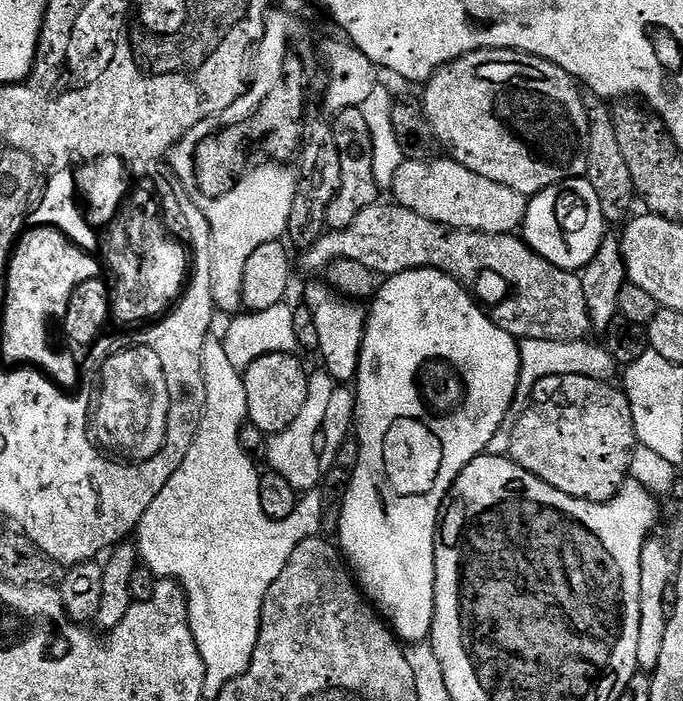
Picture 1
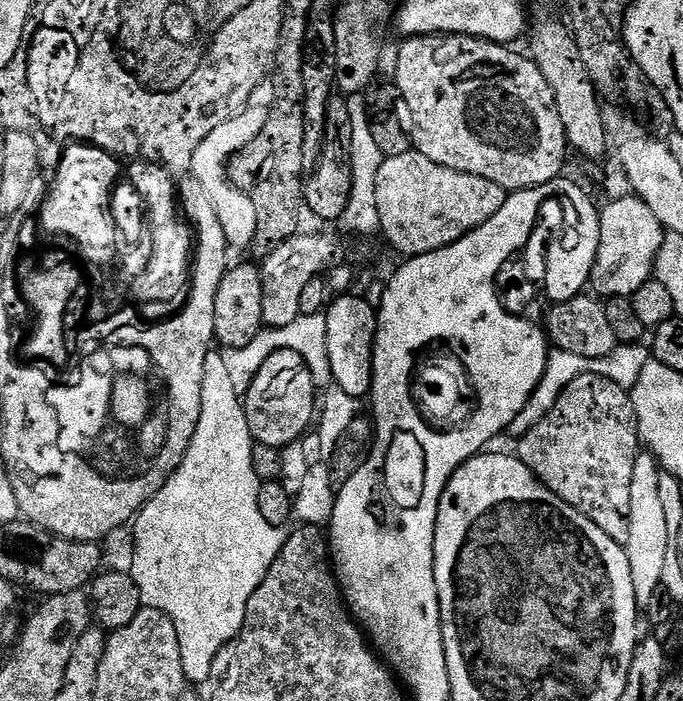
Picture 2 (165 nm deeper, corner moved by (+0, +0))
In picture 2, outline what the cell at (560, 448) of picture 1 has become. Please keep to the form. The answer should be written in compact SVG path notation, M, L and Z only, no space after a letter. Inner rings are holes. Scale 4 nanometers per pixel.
M586 374L582 378L574 378L574 382L570 382L570 386L566 386L566 390L562 390L558 402L554 402L554 410L550 410L550 414L546 414L546 418L542 418L542 422L538 422L538 426L531 428L519 440L515 448L514 452L518 459L536 475L536 479L540 483L546 485L555 496L562 498L562 502L574 506L582 515L590 518L590 522L594 522L594 526L598 526L598 530L606 530L606 534L610 534L610 538L614 538L614 542L624 544L628 541L630 538L630 482L634 478L634 462L642 451L638 418L634 414L634 402L629 389L618 386L614 382L610 382L610 378L602 378L598 374Z

